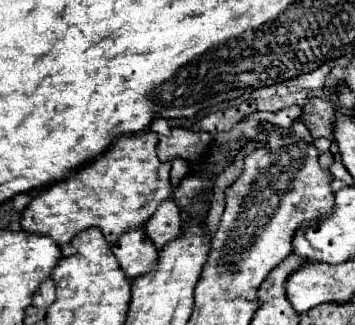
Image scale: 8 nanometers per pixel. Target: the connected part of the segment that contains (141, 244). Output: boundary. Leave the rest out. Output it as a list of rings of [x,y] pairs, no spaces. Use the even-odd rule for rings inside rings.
[[[145,227],[125,231],[115,241],[113,253],[131,281],[135,281],[139,275],[145,275],[147,269],[153,269],[157,263],[157,249],[145,235]]]

